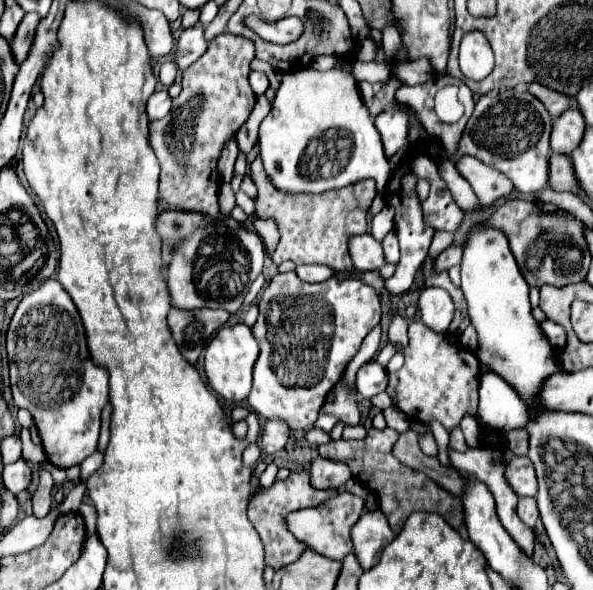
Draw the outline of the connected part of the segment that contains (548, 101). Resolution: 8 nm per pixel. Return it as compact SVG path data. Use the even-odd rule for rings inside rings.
M530 84L530 94L534 94L550 112L550 116L558 118L566 108L576 106L576 100L566 100L566 96L558 94L558 92L550 92L546 88L542 88L540 84Z

